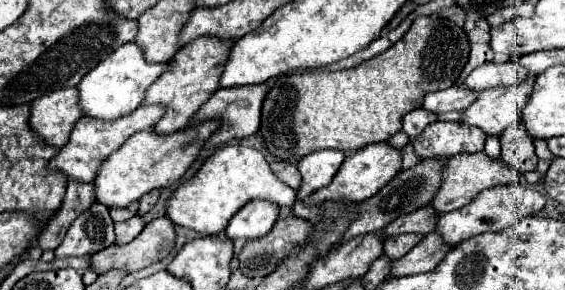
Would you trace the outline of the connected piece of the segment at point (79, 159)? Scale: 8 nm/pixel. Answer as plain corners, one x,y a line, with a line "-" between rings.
141,105
137,107
133,113
119,117
117,121
101,121
101,119
93,119
93,117
81,117
71,133
69,143
59,151
57,157
53,157
53,161
49,163
49,167
65,171
67,177
75,179
75,181
83,181
89,183
97,177
97,171
101,167
101,163
113,153
117,151
131,135
151,129
165,113
165,105

